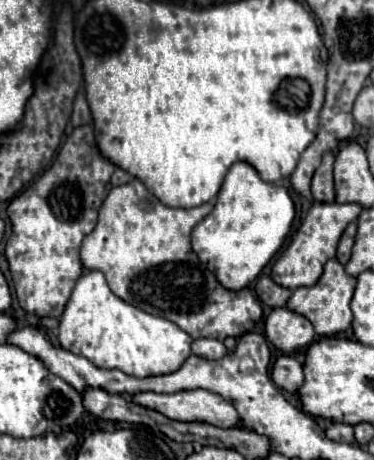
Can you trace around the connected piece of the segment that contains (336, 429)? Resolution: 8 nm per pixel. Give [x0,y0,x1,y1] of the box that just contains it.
[326,422,354,444]

